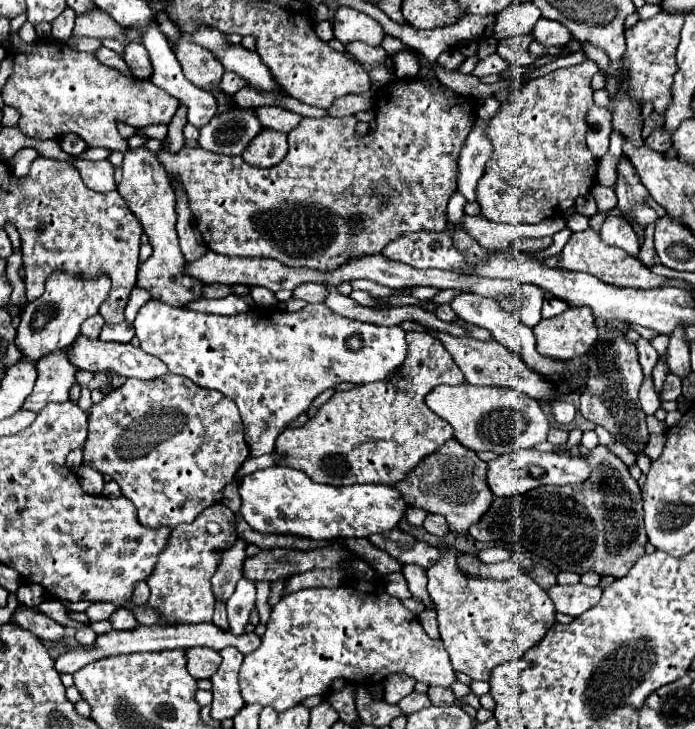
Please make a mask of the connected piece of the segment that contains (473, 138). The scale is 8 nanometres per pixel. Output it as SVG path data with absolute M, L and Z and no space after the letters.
M478 119L472 127L458 159L458 191L466 197L468 203L476 201L476 185L484 173L486 161L492 155L492 143L486 137L488 121Z

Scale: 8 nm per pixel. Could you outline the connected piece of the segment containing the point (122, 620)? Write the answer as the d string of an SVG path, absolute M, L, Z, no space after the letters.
M116 609L116 611L110 615L110 619L108 619L108 621L112 623L112 627L114 627L114 629L130 629L130 627L138 625L138 623L136 623L136 619L132 617L132 613L130 613L130 611L126 611L126 609Z

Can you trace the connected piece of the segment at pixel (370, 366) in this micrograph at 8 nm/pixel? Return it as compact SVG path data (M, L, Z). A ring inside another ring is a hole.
M148 301L134 321L140 347L166 363L170 373L192 379L198 387L216 389L224 397L230 397L244 421L244 439L250 447L250 457L260 457L274 451L278 435L290 427L290 423L308 411L310 403L326 389L340 383L372 383L384 379L396 367L402 365L408 345L404 341L406 331L400 325L382 327L360 323L356 319L340 317L332 313L324 303L308 303L296 313L284 309L256 307L240 315L208 315L188 309L176 309L160 301Z

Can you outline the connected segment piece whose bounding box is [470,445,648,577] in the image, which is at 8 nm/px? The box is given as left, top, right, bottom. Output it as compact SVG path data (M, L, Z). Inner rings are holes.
M598 445L586 457L592 475L582 485L566 485L566 487L538 487L518 497L500 497L494 499L488 513L472 525L470 535L478 541L492 541L492 543L514 543L524 547L526 551L552 561L560 571L574 571L584 575L594 571L602 577L624 577L628 569L644 555L646 545L646 531L642 519L642 501L640 501L640 487L630 477L628 467L612 455L604 445Z

